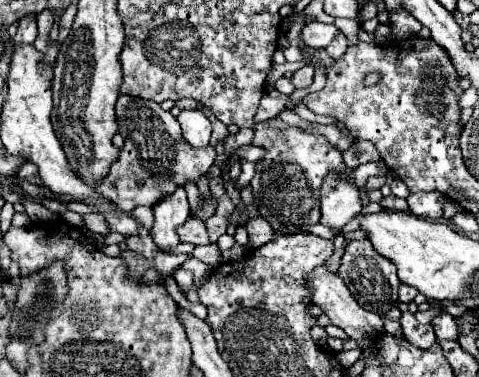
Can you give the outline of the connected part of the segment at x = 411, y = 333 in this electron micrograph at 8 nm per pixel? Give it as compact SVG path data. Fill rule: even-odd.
M403 312L399 322L401 322L401 328L403 328L403 336L419 348L429 348L437 340L433 326L431 324L419 324L417 318L411 312Z

